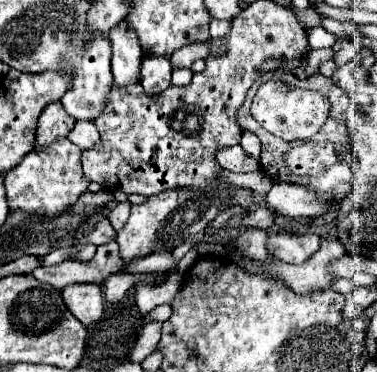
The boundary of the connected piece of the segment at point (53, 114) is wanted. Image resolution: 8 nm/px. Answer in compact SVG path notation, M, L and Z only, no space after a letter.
M51 102L39 116L35 148L43 148L43 146L49 146L51 142L67 138L73 126L75 126L75 120L63 110L61 102Z

